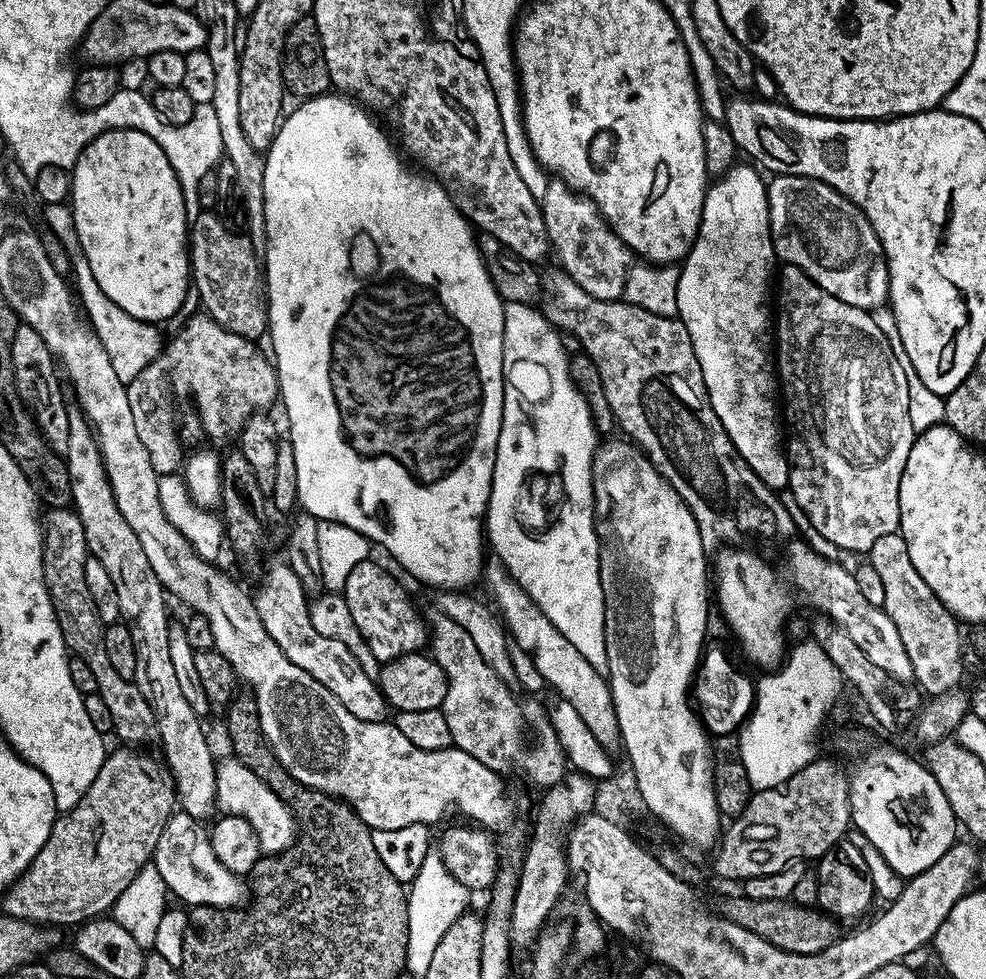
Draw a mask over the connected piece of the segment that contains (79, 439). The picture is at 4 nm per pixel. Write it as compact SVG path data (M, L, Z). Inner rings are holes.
M72 412L68 416L70 438L62 452L70 474L71 507L82 522L82 530L86 530L88 555L102 562L103 569L109 574L114 590L117 591L119 619L134 638L136 685L156 719L154 732L157 737L160 735L160 744L164 747L163 763L176 781L179 807L194 819L207 821L207 816L216 808L217 761L212 760L208 736L200 725L203 724L202 718L190 710L190 702L186 702L182 689L178 687L178 678L174 675L168 633L169 597L162 582L158 582L158 574L154 574L154 569L150 567L150 558L146 558L142 551L138 534L130 530L130 522L126 522L126 518L122 518L122 510L118 510L118 502L114 500L114 490L104 469L104 459L92 425L79 413Z

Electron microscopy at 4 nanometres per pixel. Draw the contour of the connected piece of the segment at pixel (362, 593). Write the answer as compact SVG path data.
M369 558L358 562L354 570L350 570L350 578L346 578L346 586L342 593L346 606L350 606L350 615L354 618L354 626L366 638L366 646L381 662L396 660L399 656L409 656L412 652L420 652L429 643L430 628L420 617L414 601L408 592L383 568Z

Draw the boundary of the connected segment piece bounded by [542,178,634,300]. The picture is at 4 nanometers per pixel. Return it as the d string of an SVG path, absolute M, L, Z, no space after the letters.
M559 178L549 179L546 198L542 201L548 243L554 256L556 252L560 259L559 267L574 278L586 294L594 294L594 298L603 300L619 300L624 294L628 269L634 260L633 253L608 225L596 203L587 195L582 195L574 190L573 185Z

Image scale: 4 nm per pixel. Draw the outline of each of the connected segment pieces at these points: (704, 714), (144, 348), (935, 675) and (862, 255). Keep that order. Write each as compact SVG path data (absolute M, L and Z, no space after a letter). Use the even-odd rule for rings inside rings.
M708 646L703 649L694 673L690 696L705 733L712 740L727 739L737 735L752 715L756 703L756 684L728 657L726 649Z
M77 257L76 260L74 288L78 293L79 303L86 313L88 323L96 331L96 337L102 342L102 346L110 358L110 366L114 366L114 374L118 374L118 378L126 386L131 380L138 378L138 374L142 374L142 370L146 370L146 366L154 363L156 357L160 355L162 339L160 340L160 332L156 329L159 327L155 323L139 320L126 314L126 310L122 310L116 303L110 302L110 298L106 298L106 294L102 294L102 286L98 286L84 257Z
M895 531L878 538L878 542L874 542L874 546L866 553L866 560L874 566L874 570L878 570L882 578L886 593L884 613L890 622L894 622L902 638L902 646L906 646L910 666L914 666L912 677L919 691L935 697L957 689L964 676L964 652L966 654L965 641L960 641L961 621L950 610L946 610L930 586L922 582L922 574L918 574L918 570L914 570L914 562L910 562L910 550L906 550L904 537Z
M773 175L767 181L767 186L770 234L777 257L784 264L801 268L819 288L826 290L826 294L834 294L834 298L850 306L869 310L881 307L888 298L888 263L882 242L878 234L874 234L874 226L870 226L870 218L866 218L866 214L862 214L862 210L858 210L850 198L838 194L838 190L821 180Z

